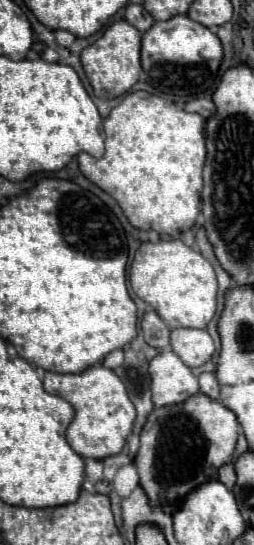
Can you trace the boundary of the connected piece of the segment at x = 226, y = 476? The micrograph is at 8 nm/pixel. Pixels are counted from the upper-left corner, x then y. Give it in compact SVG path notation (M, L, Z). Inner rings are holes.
M225 463L225 465L221 465L221 469L217 469L219 471L219 481L227 487L227 489L233 489L233 485L235 485L235 469L233 469L233 463Z

